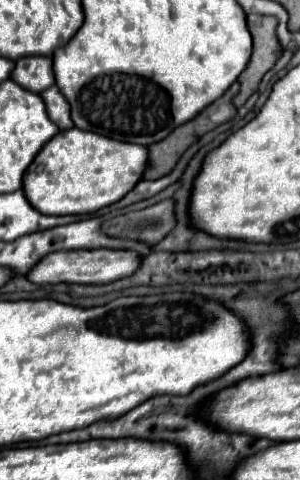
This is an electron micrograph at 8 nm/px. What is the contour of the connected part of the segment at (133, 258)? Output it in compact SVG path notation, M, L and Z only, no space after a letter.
M95 249L95 251L57 251L43 257L25 277L35 285L55 285L55 283L79 283L79 285L105 285L117 279L129 277L139 269L139 255L133 251L111 251L111 249Z

